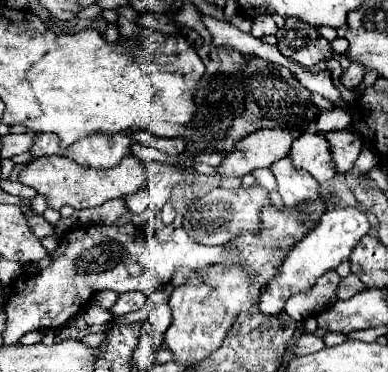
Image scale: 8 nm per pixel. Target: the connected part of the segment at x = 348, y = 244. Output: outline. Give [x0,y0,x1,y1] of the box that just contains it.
[259,207,369,317]

